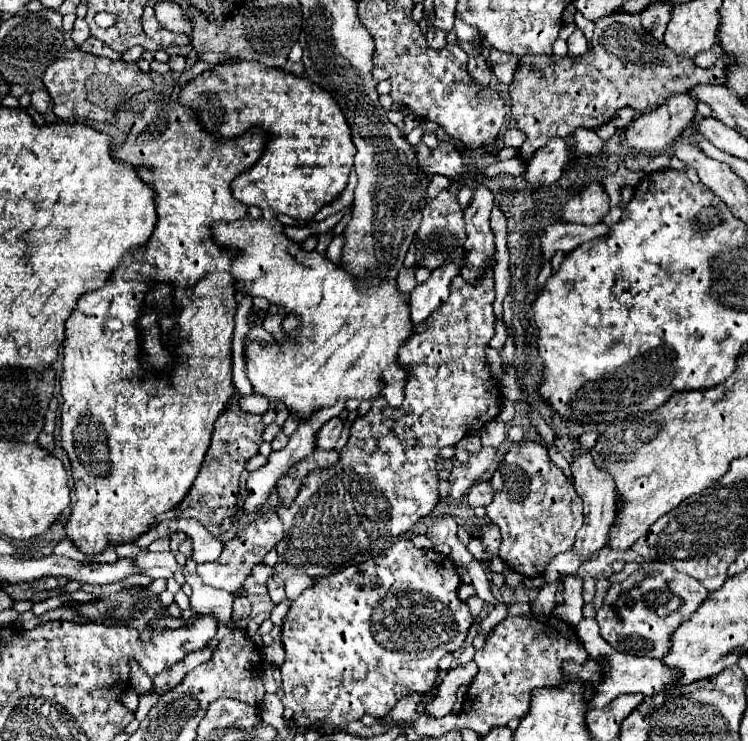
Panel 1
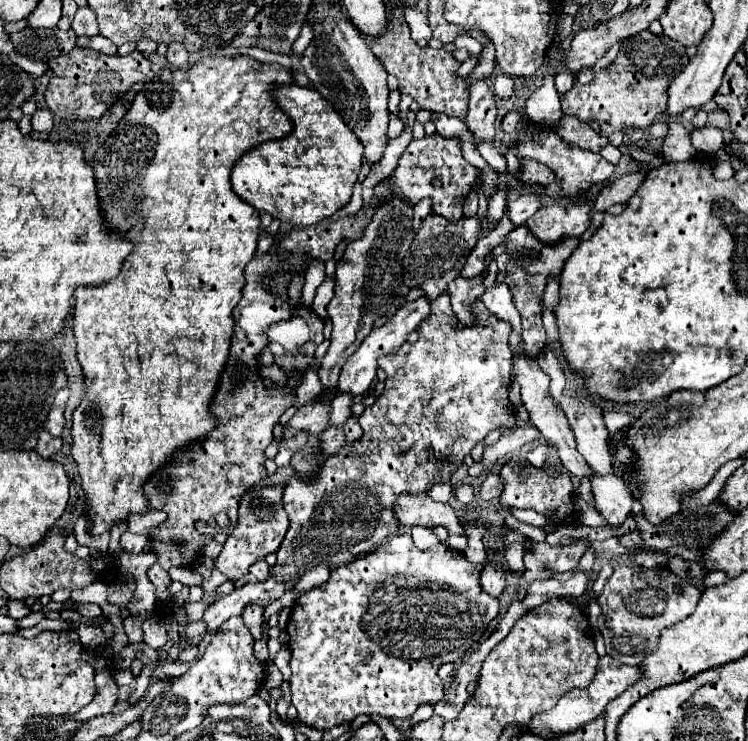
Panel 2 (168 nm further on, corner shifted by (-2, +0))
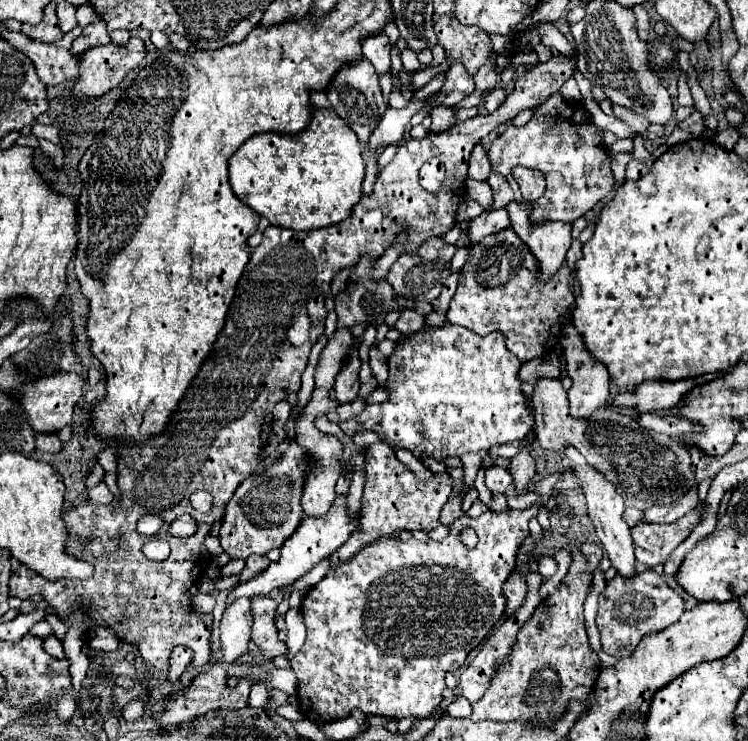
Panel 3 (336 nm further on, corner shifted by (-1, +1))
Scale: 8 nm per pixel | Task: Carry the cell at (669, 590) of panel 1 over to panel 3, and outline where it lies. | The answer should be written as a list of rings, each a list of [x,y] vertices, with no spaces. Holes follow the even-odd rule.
[[[641,571],[633,579],[625,579],[617,575],[613,581],[607,581],[603,593],[599,593],[599,611],[597,611],[597,627],[601,633],[603,651],[613,655],[615,659],[629,657],[641,637],[649,633],[659,633],[661,629],[673,625],[685,611],[685,601],[673,589],[665,585],[665,581],[655,571]]]

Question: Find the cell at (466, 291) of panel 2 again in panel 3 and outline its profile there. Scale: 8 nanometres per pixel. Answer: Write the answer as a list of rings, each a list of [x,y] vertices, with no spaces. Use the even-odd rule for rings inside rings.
[[[497,231],[469,245],[469,257],[461,267],[457,293],[445,317],[451,325],[467,327],[481,337],[501,331],[507,349],[521,361],[541,357],[559,345],[561,313],[575,303],[569,289],[569,273],[567,265],[563,265],[549,283],[539,283],[537,261],[515,231]]]

